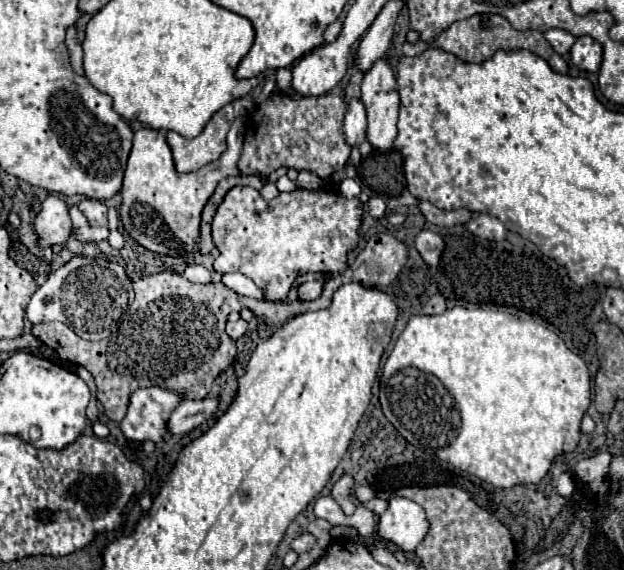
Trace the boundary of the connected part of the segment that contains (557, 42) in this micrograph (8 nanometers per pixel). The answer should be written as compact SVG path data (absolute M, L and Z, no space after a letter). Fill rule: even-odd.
M549 29L545 33L545 39L549 41L549 45L559 53L559 55L565 55L571 51L573 43L575 43L575 37L569 33L569 31L563 31L563 29Z

